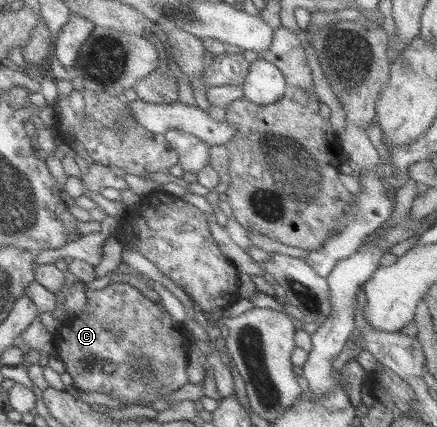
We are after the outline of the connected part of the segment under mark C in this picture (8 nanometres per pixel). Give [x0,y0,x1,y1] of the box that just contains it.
[51,282,189,406]

